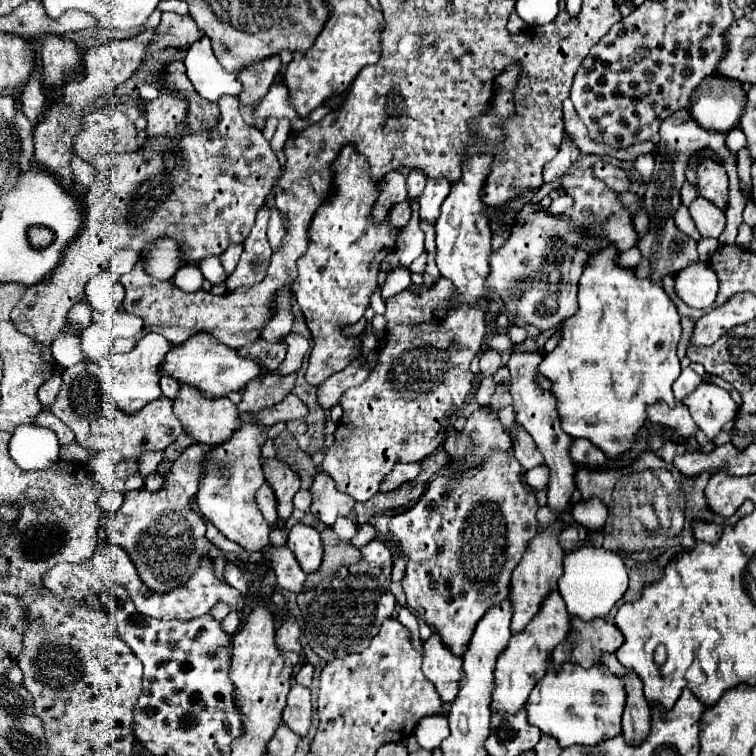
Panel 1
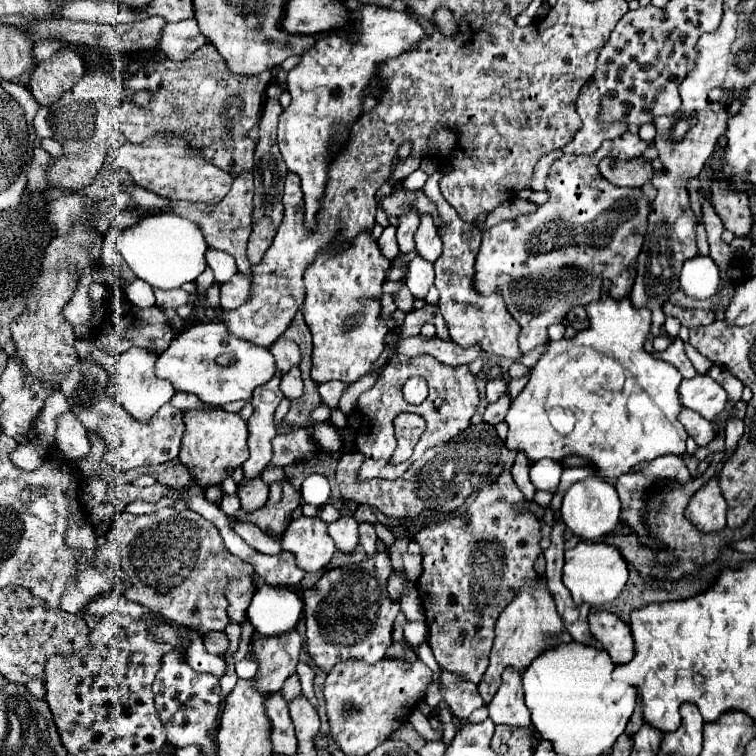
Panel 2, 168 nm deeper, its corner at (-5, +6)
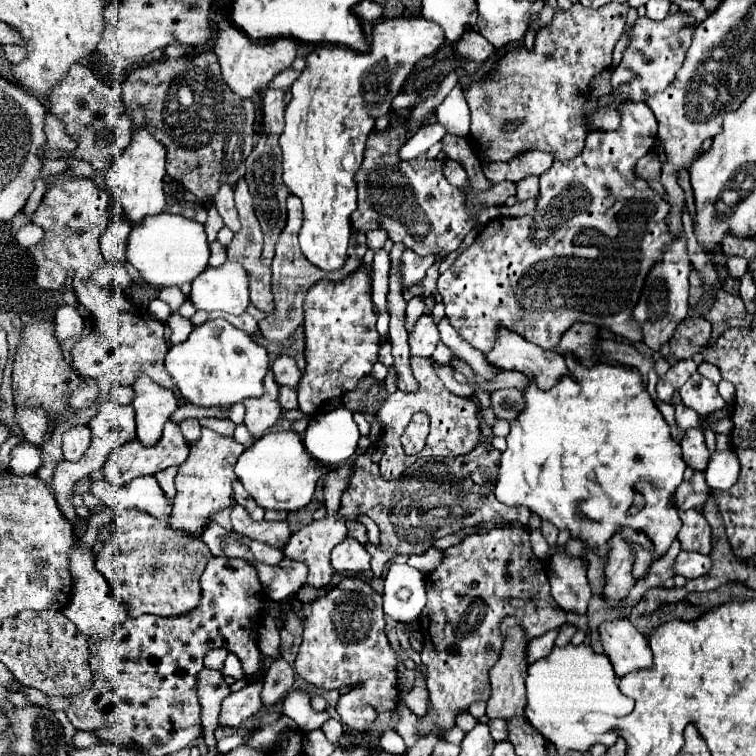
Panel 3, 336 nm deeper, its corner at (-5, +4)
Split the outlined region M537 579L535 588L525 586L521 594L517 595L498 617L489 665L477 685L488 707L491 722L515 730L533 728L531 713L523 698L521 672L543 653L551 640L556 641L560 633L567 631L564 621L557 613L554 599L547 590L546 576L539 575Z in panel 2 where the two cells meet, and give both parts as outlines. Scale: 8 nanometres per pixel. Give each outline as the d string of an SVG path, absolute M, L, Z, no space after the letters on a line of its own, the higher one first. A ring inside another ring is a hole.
M539 575L537 579L535 588L525 586L521 594L517 595L498 617L489 665L477 685L486 706L490 704L500 687L505 670L523 672L538 655L543 653L551 640L556 641L560 633L567 631L564 621L557 613L554 599L547 590L546 576Z
M507 669L494 698L487 705L491 722L515 730L531 730L533 723L528 706L525 705L522 688L522 674Z

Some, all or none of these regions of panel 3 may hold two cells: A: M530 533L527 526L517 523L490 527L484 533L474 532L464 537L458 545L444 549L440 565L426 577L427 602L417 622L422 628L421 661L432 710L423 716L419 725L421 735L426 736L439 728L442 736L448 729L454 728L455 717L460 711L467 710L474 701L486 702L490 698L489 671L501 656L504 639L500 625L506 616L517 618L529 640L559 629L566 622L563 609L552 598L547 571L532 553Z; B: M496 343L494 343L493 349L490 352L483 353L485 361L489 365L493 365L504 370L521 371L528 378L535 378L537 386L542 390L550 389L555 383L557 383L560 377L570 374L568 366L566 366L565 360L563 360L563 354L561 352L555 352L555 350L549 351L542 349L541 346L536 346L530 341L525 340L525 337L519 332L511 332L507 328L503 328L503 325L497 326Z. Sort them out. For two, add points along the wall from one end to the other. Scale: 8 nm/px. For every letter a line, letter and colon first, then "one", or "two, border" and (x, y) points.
A: one
B: one

